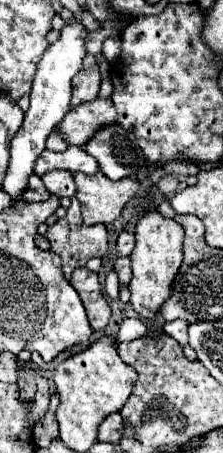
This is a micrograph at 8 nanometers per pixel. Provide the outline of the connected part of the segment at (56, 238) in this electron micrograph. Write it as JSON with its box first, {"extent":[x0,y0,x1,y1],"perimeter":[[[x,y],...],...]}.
{"extent":[44,198,108,280],"perimeter":[[[72,198],[66,216],[48,226],[44,234],[50,248],[62,258],[64,276],[70,280],[72,272],[84,266],[90,258],[104,258],[108,250],[108,232],[104,224],[86,226],[80,216],[80,202]]]}

